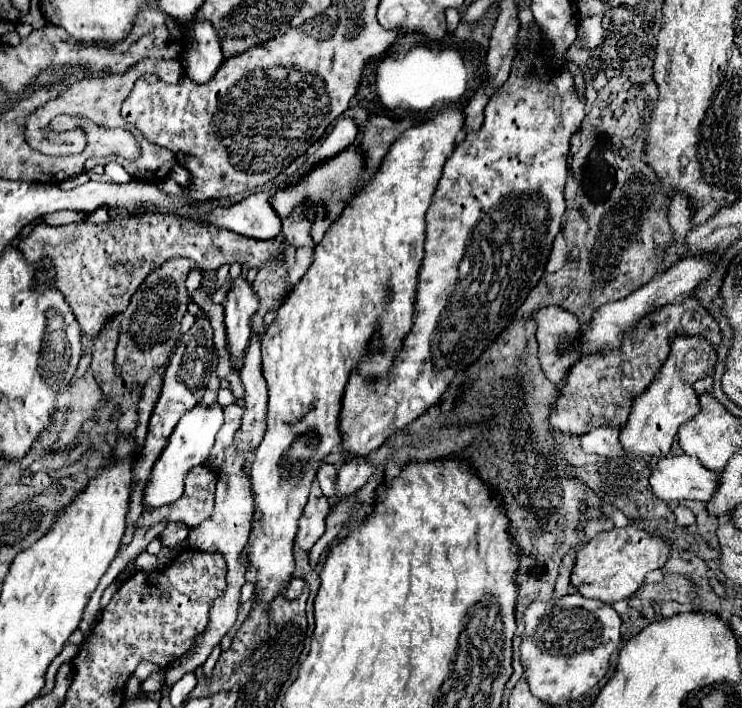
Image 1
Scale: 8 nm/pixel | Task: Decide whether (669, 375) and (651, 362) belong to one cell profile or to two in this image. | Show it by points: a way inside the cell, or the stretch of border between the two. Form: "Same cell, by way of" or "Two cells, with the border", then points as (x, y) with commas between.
Two cells, with the border (621, 427), (627, 424), (632, 402), (652, 384), (657, 373), (660, 372), (665, 361), (668, 359), (671, 339), (674, 339), (674, 336), (682, 335)

